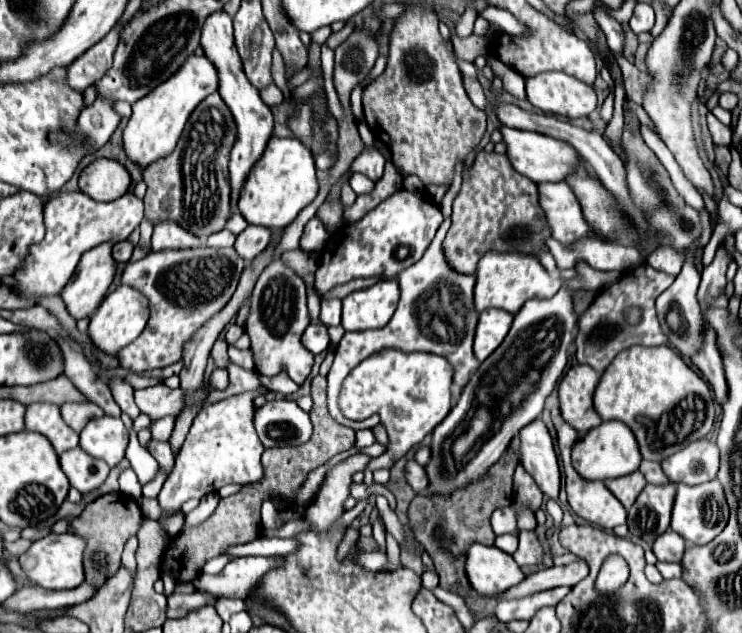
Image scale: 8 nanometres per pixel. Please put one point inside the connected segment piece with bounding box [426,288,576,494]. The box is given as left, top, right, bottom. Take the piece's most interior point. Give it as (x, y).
(517, 377)

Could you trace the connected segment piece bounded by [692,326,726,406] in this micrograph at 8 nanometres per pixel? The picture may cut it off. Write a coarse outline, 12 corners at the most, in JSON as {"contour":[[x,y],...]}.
{"contour":[[706,326],[704,346],[692,356],[714,390],[716,402],[726,402],[726,376],[716,350],[716,332]]}

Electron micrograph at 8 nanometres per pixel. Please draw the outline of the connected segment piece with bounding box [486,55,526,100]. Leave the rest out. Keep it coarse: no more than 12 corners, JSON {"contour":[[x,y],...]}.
{"contour":[[487,55],[492,72],[501,77],[504,90],[524,100],[524,78]]}

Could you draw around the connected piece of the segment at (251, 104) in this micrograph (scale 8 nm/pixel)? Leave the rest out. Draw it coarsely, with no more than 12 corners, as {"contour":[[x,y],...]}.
{"contour":[[214,12],[202,50],[218,70],[218,92],[234,114],[232,208],[274,128],[234,46],[232,20]]}

